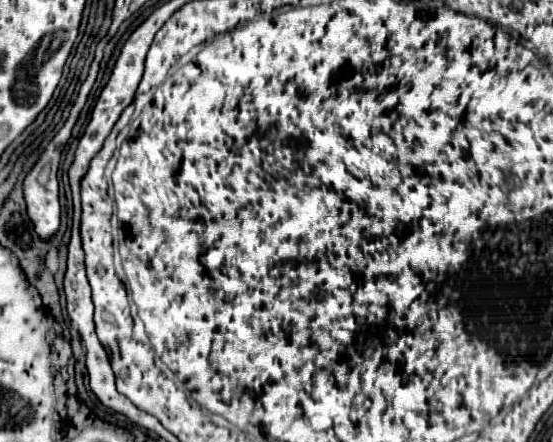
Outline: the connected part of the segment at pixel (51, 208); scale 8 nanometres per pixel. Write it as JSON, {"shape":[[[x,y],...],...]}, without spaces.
{"shape":[[[78,106],[72,108],[72,116],[66,120],[66,126],[62,128],[62,132],[56,134],[52,138],[52,142],[42,150],[42,154],[38,156],[38,162],[34,164],[34,168],[22,180],[22,190],[24,190],[24,200],[26,200],[28,216],[34,222],[38,236],[44,238],[44,240],[52,238],[56,234],[58,226],[60,226],[60,204],[58,204],[58,180],[56,180],[56,172],[58,172],[58,162],[60,162],[60,150],[68,142],[72,126],[76,124],[76,118],[78,118]]]}

